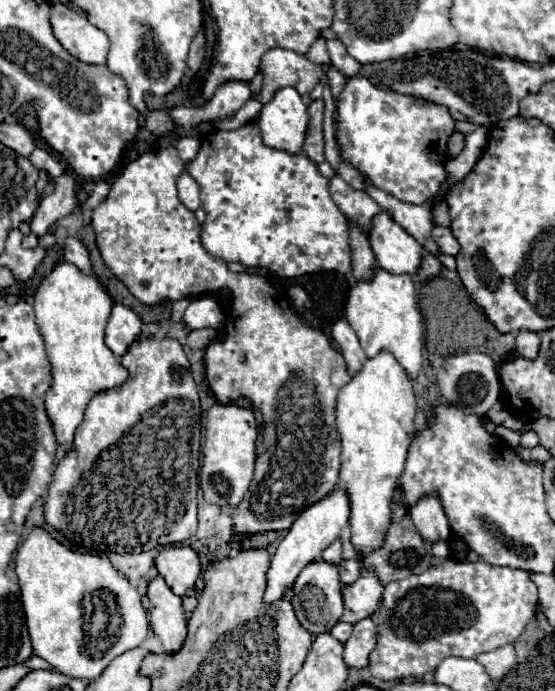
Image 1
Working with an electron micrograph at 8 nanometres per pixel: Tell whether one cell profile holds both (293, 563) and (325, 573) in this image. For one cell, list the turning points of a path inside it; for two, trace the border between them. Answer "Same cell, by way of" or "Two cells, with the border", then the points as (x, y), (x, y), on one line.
Two cells, with the border (290, 596), (291, 589), (294, 587), (300, 572), (308, 564), (321, 561)

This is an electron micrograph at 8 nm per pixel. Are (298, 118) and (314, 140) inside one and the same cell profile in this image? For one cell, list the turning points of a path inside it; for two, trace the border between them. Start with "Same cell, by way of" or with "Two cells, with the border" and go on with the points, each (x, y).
Two cells, with the border (302, 151), (302, 146), (304, 145), (304, 140), (307, 134), (307, 127), (309, 122), (307, 106)

